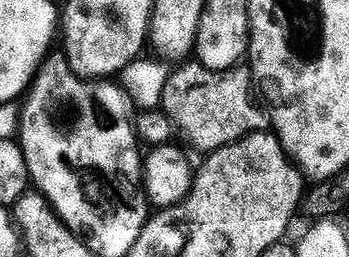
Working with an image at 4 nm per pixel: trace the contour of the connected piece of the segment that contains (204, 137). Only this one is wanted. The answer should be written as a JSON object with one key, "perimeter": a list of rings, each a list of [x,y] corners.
{"perimeter":[[[191,63],[168,79],[163,92],[161,111],[171,119],[178,135],[180,132],[202,154],[210,154],[236,144],[264,127],[264,113],[262,116],[251,101],[253,81],[250,67],[236,66],[224,72],[214,72],[201,63]]]}

